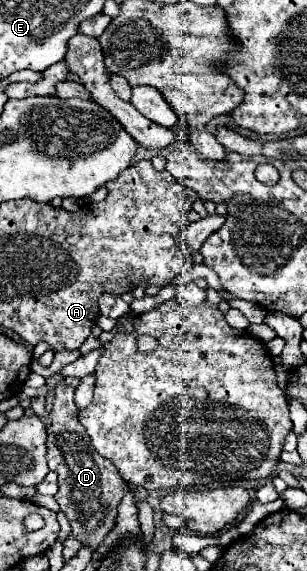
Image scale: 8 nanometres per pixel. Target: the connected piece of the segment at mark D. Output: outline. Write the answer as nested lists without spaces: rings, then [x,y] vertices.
[[[59,384],[53,392],[55,398],[49,414],[51,424],[47,426],[47,464],[59,474],[59,492],[55,494],[55,500],[71,524],[71,536],[75,536],[81,546],[89,546],[93,552],[99,544],[103,544],[107,532],[115,528],[117,506],[129,484],[119,476],[115,466],[93,448],[89,434],[77,418],[79,410],[73,402],[73,388]]]

